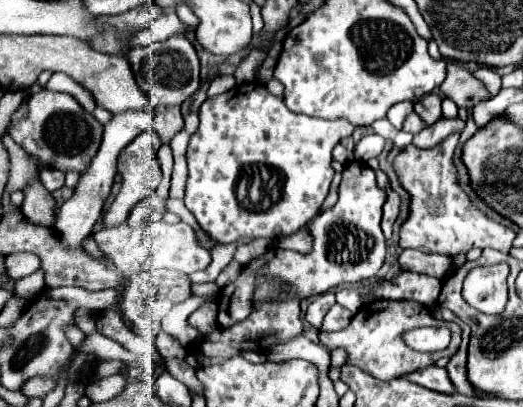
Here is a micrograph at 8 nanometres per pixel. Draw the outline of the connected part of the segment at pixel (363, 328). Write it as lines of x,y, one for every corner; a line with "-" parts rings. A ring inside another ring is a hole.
373,300
369,304
365,304
353,318
351,324
339,332
329,332
329,334
321,334
319,332
319,340
323,346
327,346
327,350
333,348
345,348
349,354
349,364
361,368
363,372
379,378
379,380
393,380
399,378
403,374
415,372
419,368
431,366
435,364
437,358
441,356
453,356
461,344
461,328
453,322
445,322
445,326
449,326
451,330
451,344
441,350
441,352
417,352
413,348
409,348
403,340
403,334
415,328
423,328
423,326
441,326
443,322
439,322
437,318
433,318
431,308
429,306
421,306
421,302
413,302
413,300

